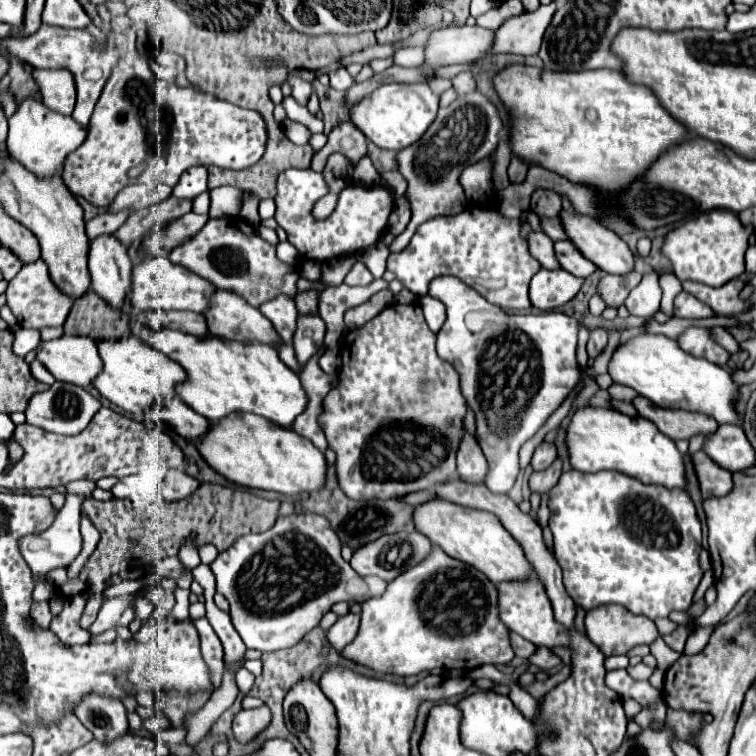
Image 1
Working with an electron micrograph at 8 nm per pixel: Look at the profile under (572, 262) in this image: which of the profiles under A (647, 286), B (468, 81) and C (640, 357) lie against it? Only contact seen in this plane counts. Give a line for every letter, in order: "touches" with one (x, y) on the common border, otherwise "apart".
A: apart
B: apart
C: apart

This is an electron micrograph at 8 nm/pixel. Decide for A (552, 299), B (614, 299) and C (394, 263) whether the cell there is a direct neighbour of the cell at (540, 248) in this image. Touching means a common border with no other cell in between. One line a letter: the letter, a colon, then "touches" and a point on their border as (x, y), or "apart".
A: touches (550, 269)
B: apart
C: touches (532, 255)

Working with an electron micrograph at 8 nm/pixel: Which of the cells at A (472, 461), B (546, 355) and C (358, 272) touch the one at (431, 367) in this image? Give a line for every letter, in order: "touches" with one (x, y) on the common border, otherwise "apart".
A: touches (456, 455)
B: touches (454, 369)
C: apart

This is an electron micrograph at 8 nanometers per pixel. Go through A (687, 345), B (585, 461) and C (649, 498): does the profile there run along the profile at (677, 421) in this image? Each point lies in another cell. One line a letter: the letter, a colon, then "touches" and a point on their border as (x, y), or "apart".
A: apart
B: touches (656, 427)
C: apart

